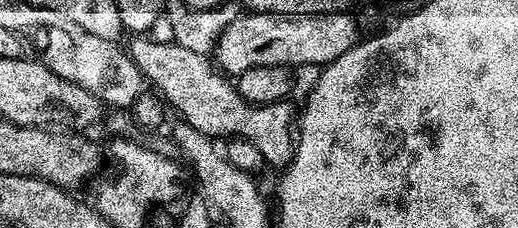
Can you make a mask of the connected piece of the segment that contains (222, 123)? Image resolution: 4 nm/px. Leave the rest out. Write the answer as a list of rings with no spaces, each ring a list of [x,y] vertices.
[[[141,34],[134,35],[130,40],[133,41],[127,44],[127,51],[142,77],[157,87],[153,87],[156,95],[169,108],[173,107],[184,123],[210,138],[221,136],[251,142],[258,148],[259,154],[263,154],[266,165],[274,164],[277,170],[284,169],[289,163],[295,147],[291,135],[295,108],[293,112],[289,100],[256,106],[248,104],[239,94],[236,83],[222,75],[208,55],[200,56],[173,41],[157,42]]]

